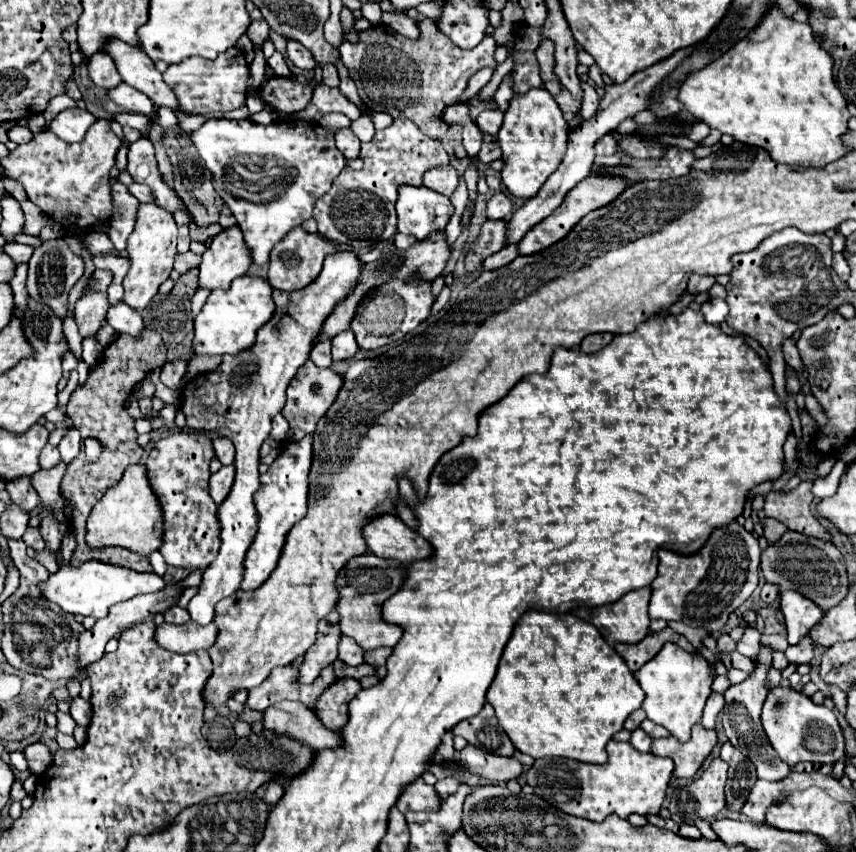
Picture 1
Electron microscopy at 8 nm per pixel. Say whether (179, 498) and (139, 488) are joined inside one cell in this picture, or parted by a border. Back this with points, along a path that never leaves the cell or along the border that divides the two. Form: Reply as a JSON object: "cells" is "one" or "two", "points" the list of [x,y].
{"cells":"two","points":[[143,462],[147,467],[149,482],[158,499],[162,501],[164,533],[163,543],[159,550]]}

